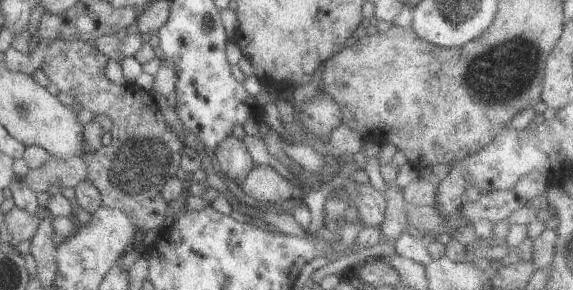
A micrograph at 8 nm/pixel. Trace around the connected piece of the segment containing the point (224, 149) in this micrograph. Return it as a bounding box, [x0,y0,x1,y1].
[214,135,255,184]

